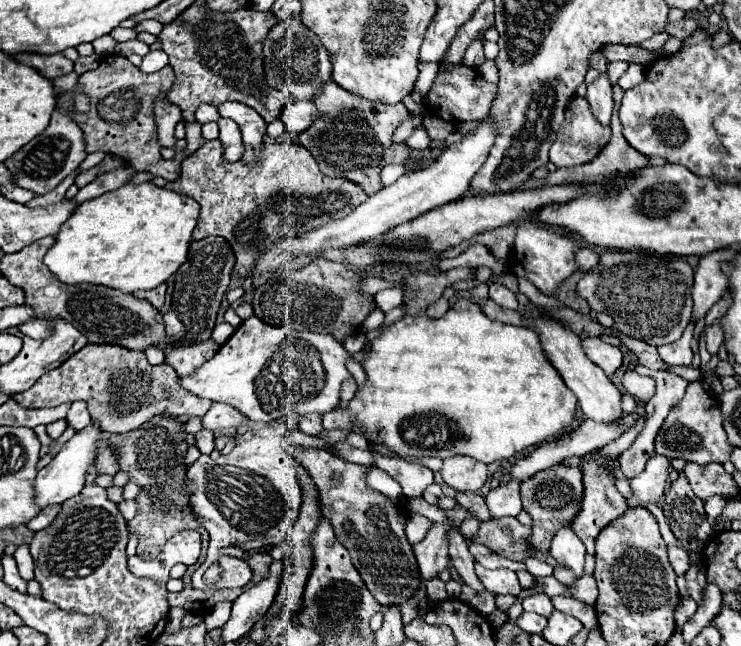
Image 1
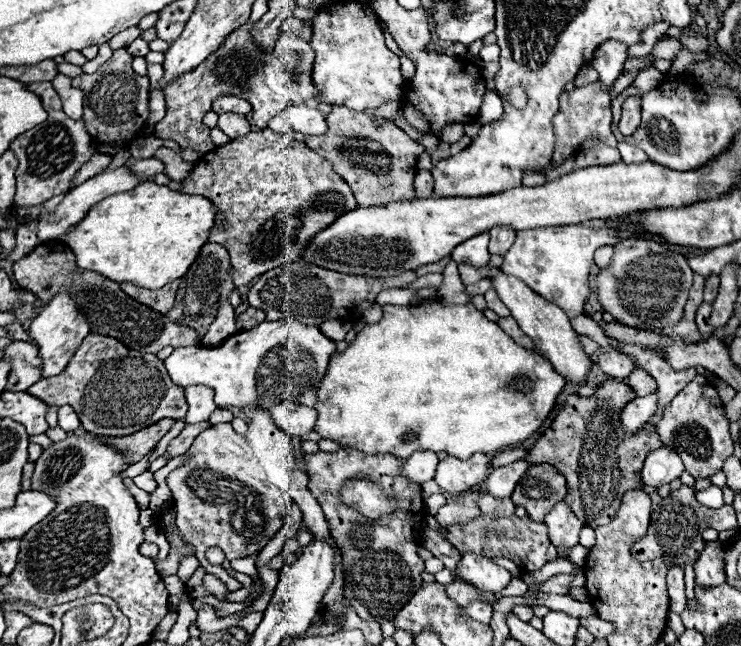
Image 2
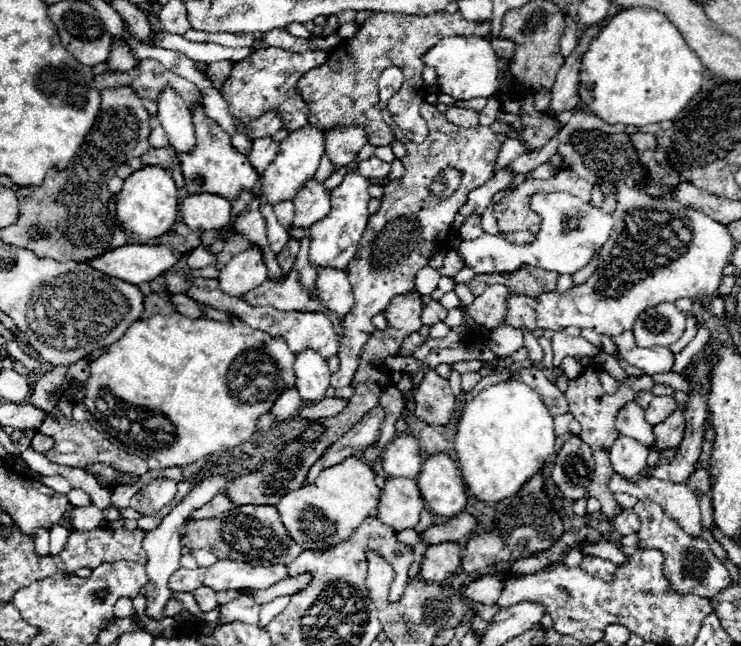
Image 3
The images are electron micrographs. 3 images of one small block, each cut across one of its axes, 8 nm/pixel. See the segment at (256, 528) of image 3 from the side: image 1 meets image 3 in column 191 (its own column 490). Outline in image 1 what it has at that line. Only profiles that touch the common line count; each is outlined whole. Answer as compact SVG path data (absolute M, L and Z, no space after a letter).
M500 518L500 520L482 522L472 542L484 544L486 548L494 550L500 556L522 562L532 556L532 550L528 546L530 534L532 530L522 526L516 518Z

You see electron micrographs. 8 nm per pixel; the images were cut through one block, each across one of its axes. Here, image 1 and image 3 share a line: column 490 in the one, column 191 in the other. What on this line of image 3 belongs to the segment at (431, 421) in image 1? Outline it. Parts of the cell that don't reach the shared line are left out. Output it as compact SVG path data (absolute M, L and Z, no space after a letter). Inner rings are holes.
M154 314L150 318L140 318L138 322L134 322L126 334L108 346L108 352L100 354L92 364L90 364L90 378L86 380L86 390L84 390L84 406L90 410L90 414L96 418L98 426L108 432L110 436L118 438L120 442L124 442L130 448L142 450L148 456L156 458L160 462L162 468L168 466L184 466L184 464L192 464L196 460L202 460L214 452L224 452L230 450L242 442L246 442L254 432L256 432L256 420L268 412L276 398L280 396L284 386L294 386L294 372L292 372L292 364L294 364L294 352L288 350L286 342L282 338L270 338L268 334L262 334L258 330L250 330L250 326L246 326L244 322L216 322L210 318L198 318L198 320L190 320L182 314L172 314L172 316L160 316ZM236 360L236 370L230 370L230 364Z

